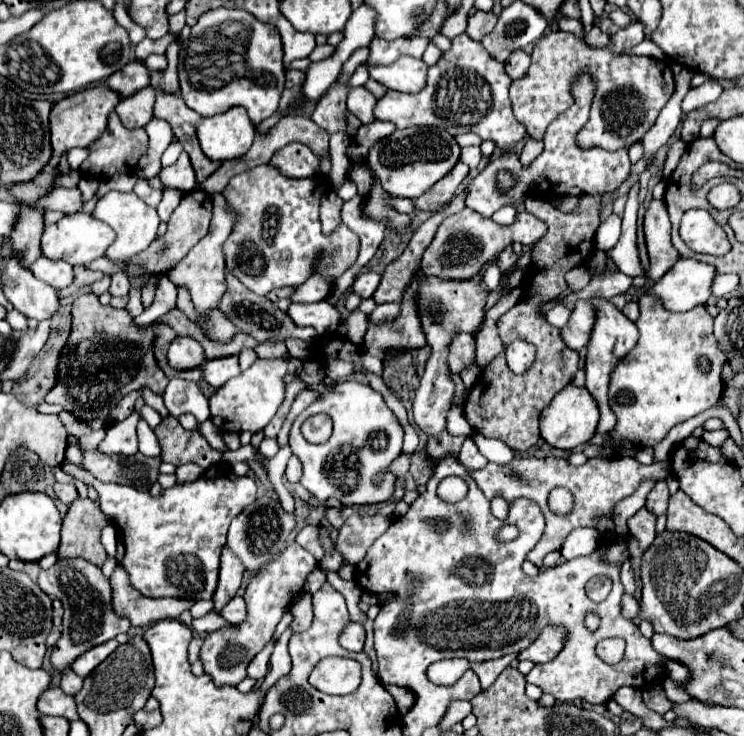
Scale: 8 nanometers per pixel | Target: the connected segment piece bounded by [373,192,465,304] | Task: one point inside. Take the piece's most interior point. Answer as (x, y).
(399, 273)

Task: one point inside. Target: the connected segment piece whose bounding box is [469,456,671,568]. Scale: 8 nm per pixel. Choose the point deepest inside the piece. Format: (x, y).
(598, 485)

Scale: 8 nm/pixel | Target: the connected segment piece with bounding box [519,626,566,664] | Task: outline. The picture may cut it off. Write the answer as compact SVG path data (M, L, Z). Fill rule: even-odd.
M547 626L543 634L519 654L519 660L531 660L535 664L549 662L555 658L564 645L566 631L561 626Z

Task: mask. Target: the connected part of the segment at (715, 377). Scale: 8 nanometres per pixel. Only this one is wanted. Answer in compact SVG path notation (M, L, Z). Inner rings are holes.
M641 296L639 310L641 314L635 320L639 342L611 372L609 406L617 416L611 436L613 440L627 440L637 446L655 446L667 436L669 428L719 402L723 392L721 370L727 358L717 348L713 338L713 318L705 312L705 306L673 314L653 296ZM701 356L705 356L713 366L709 374L697 370L695 362Z

